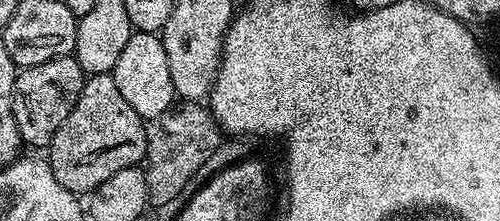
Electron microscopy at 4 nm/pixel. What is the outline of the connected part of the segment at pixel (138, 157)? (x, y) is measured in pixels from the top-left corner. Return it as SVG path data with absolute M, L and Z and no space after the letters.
M91 73L80 91L80 99L76 99L76 107L72 107L72 115L68 115L68 119L64 119L64 123L60 123L54 132L48 152L48 164L52 175L56 175L56 183L75 195L89 195L96 187L100 187L100 183L104 183L104 179L112 179L116 171L132 169L145 162L146 121L136 115L136 111L132 111L131 105L124 100L124 95L120 95L110 73Z

